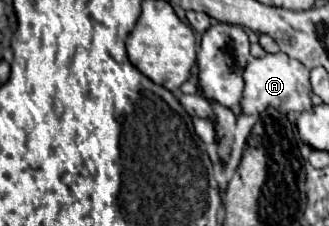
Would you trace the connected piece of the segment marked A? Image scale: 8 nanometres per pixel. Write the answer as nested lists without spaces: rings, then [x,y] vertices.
[[[281,51],[273,53],[273,55],[265,55],[261,59],[249,61],[249,65],[245,67],[243,79],[245,79],[245,91],[243,91],[241,109],[245,113],[265,111],[269,107],[273,107],[283,114],[301,113],[301,111],[311,111],[313,109],[309,69],[303,63],[287,57]]]

